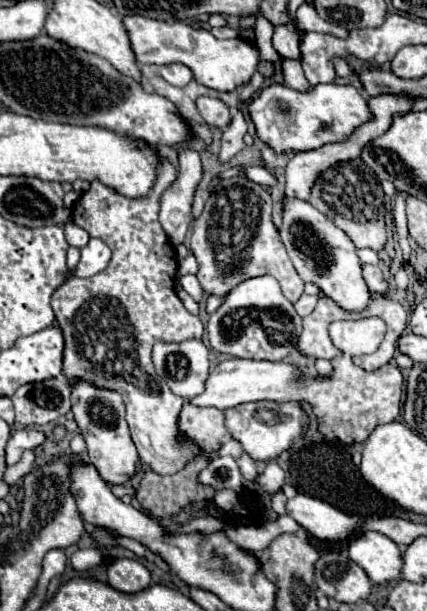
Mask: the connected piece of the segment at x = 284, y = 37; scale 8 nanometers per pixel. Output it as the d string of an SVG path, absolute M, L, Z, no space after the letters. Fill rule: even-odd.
M289 20L289 26L277 26L273 34L273 48L285 58L301 58L299 36L293 32L295 32L295 26Z

